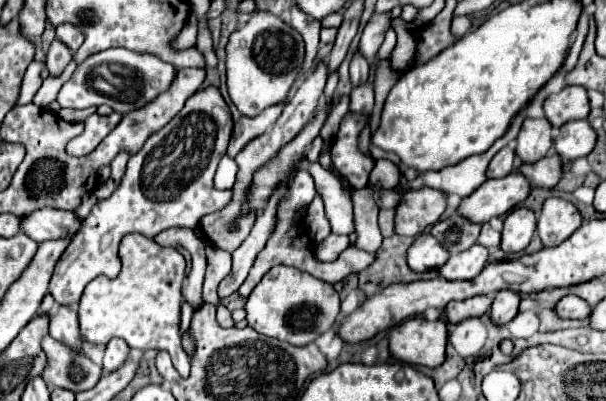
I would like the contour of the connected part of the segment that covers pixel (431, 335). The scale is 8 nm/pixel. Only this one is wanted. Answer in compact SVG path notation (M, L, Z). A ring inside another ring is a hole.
M409 318L389 332L389 348L395 358L407 364L435 368L445 360L447 322Z

